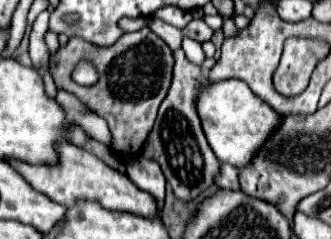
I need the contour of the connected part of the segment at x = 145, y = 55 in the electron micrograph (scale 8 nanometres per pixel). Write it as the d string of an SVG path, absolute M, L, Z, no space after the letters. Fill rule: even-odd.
M148 26L138 32L122 34L112 46L96 46L82 38L70 38L66 46L50 58L52 76L58 88L64 88L80 98L82 104L96 110L102 116L114 136L114 150L122 158L134 158L140 154L146 136L150 134L158 106L168 94L174 70L174 52L162 38L158 38ZM80 60L94 64L98 82L92 86L80 86L72 80L72 72Z

